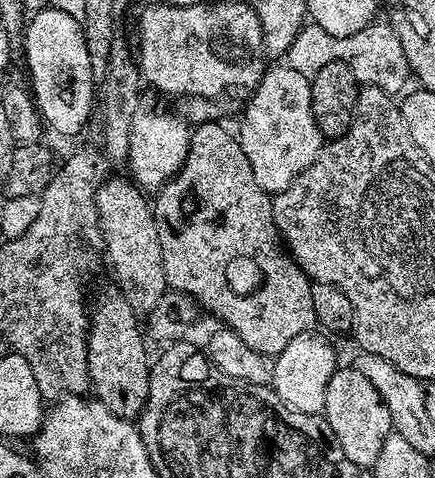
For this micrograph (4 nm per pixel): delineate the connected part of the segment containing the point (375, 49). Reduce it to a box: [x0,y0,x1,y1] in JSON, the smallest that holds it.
[285,21,409,81]

